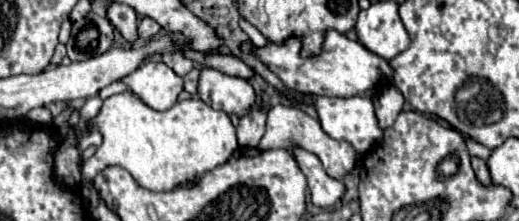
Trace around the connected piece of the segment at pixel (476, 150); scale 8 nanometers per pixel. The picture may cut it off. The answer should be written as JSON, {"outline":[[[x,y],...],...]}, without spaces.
{"outline":[[[468,139],[468,141],[466,141],[466,147],[468,147],[468,153],[470,153],[470,155],[480,157],[480,159],[488,159],[488,155],[490,155],[490,149],[484,147],[482,143],[474,141],[474,139]]]}

